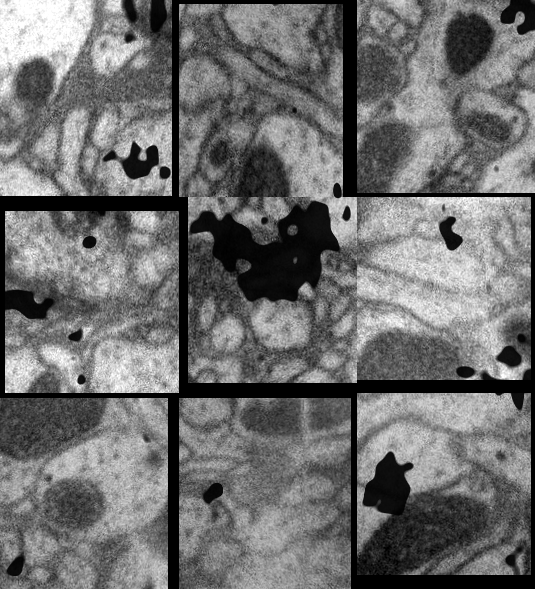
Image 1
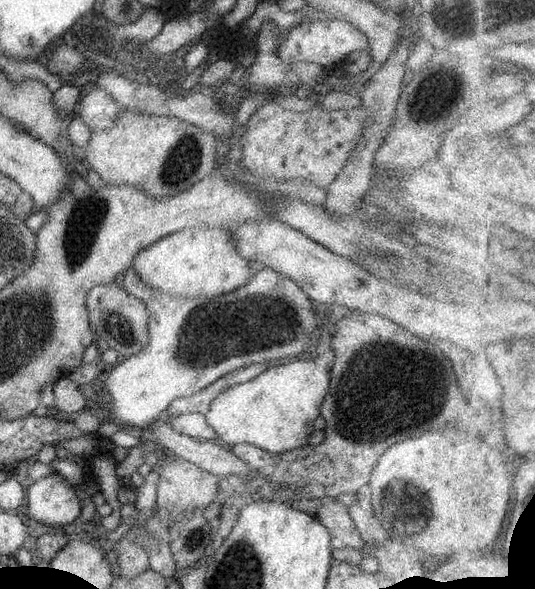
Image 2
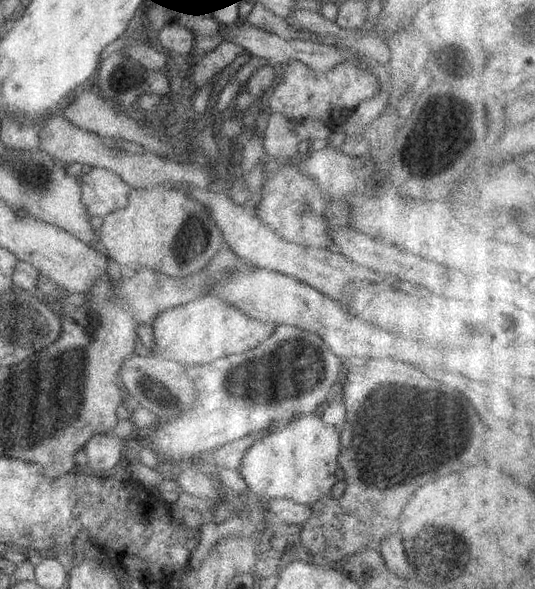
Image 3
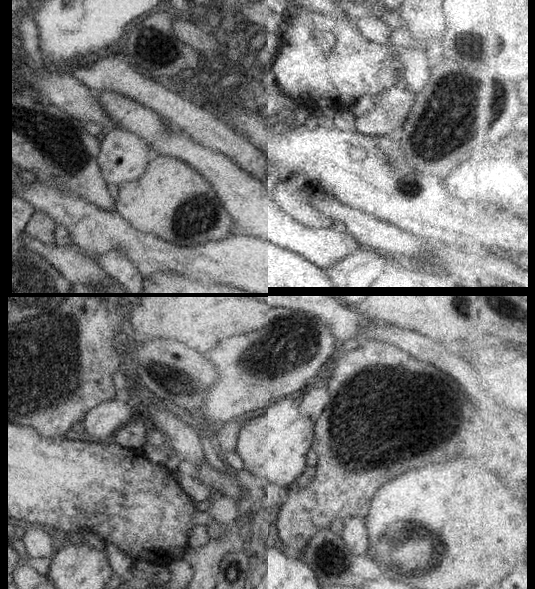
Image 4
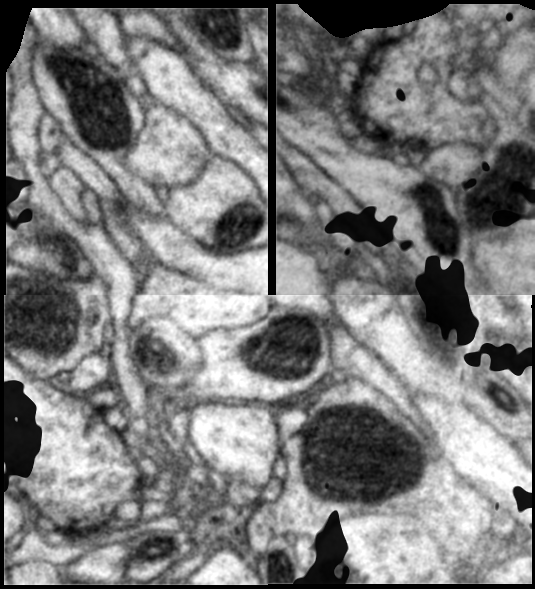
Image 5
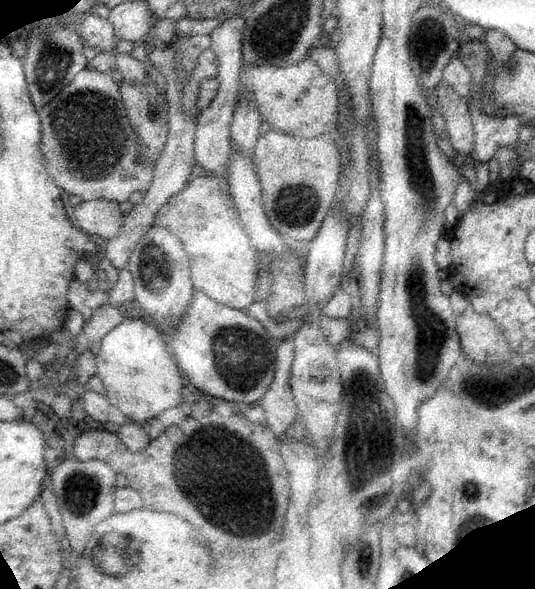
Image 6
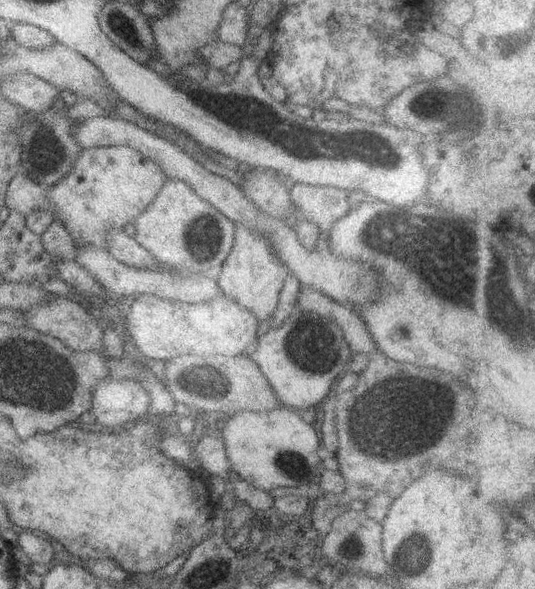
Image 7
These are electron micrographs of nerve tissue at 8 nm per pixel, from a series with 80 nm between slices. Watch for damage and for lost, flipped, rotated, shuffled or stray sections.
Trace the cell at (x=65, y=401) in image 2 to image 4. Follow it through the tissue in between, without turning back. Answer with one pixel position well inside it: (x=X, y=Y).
(x=109, y=416)

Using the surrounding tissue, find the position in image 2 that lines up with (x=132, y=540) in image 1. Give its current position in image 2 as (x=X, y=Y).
(x=457, y=558)

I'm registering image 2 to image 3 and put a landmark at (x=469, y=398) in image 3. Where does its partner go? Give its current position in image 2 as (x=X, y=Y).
(x=454, y=362)

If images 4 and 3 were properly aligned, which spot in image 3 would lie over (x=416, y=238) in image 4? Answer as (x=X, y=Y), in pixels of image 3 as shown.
(x=420, y=258)

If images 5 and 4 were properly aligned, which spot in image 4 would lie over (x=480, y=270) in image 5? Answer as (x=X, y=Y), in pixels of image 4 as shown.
(x=451, y=194)

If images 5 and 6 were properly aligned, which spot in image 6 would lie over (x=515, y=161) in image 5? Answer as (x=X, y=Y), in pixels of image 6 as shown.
(x=521, y=372)

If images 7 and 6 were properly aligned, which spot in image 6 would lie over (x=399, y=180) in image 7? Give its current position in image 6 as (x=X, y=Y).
(x=414, y=370)

